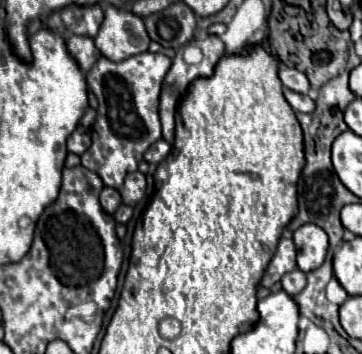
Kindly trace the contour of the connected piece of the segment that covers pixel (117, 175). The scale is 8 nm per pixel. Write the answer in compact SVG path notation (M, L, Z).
M145 51L145 53L139 53L139 55L127 57L127 59L119 61L119 63L109 61L107 57L101 57L91 67L91 71L87 71L87 81L89 81L89 87L91 87L91 91L95 93L95 97L99 101L99 107L97 107L97 121L91 127L93 143L91 143L89 151L85 151L85 155L81 155L81 165L91 169L91 171L95 171L103 179L103 183L107 187L121 189L125 175L137 171L139 161L143 159L143 153L155 141L161 139L159 95L161 95L161 85L163 85L163 79L165 79L169 67L171 67L171 59L167 55Z

